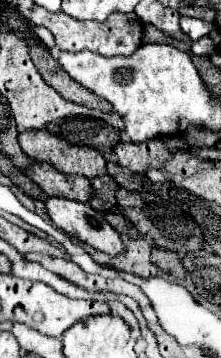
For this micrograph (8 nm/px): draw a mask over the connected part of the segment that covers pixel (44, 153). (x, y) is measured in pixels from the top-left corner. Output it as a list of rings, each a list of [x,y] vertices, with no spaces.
[[[26,130],[18,136],[18,142],[32,160],[48,162],[64,174],[80,174],[86,178],[106,174],[106,160],[96,148],[68,144],[48,130]]]

